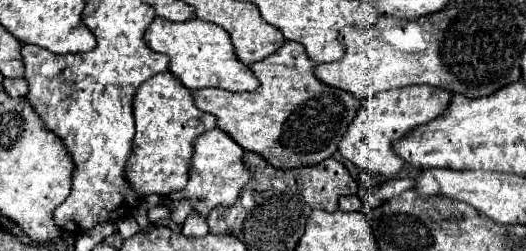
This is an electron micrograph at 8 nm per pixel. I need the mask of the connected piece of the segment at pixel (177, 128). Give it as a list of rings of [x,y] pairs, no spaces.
[[[169,71],[151,77],[137,89],[135,101],[135,139],[133,153],[127,161],[127,181],[141,195],[169,195],[187,185],[187,167],[191,167],[191,145],[195,139],[217,127],[215,115],[199,111],[191,89],[183,87]]]

